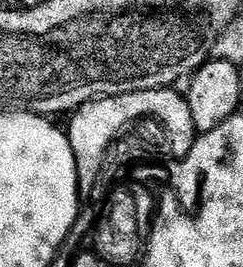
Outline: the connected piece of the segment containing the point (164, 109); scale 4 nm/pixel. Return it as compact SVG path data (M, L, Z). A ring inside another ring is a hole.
M132 88L129 94L116 94L113 98L100 98L97 102L88 102L66 125L66 133L70 140L70 148L74 152L74 160L76 161L76 175L80 181L81 191L90 192L96 187L99 172L102 169L102 160L106 155L106 150L110 148L113 141L118 139L117 129L119 126L138 122L141 120L155 120L162 124L162 130L168 133L168 138L172 141L172 150L176 153L177 159L185 158L191 150L193 144L196 143L198 131L194 124L194 116L190 116L190 104L187 97L183 93L180 94L176 90L136 90L140 88Z

